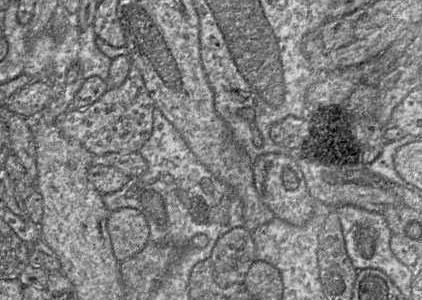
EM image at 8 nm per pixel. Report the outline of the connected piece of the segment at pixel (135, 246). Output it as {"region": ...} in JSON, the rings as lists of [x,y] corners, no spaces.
{"region":[[[124,207],[110,212],[107,230],[114,256],[119,262],[139,253],[149,241],[147,220],[134,208]]]}

